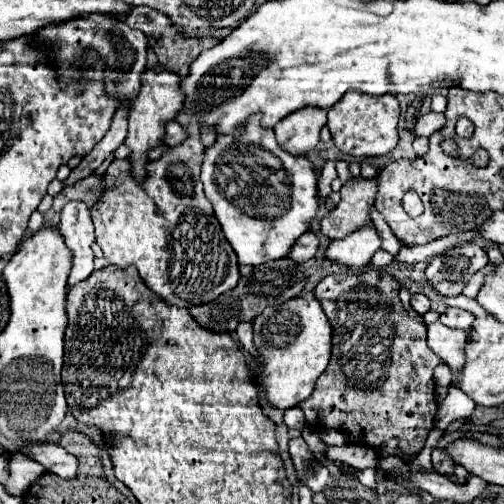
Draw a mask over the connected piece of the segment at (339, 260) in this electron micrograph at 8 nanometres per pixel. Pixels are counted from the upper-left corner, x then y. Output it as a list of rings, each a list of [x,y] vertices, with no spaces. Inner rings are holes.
[[[369,224],[341,240],[331,240],[331,244],[325,250],[325,258],[335,264],[341,264],[341,266],[361,270],[361,268],[369,266],[373,254],[379,248],[381,248],[381,238],[379,238],[375,226]]]

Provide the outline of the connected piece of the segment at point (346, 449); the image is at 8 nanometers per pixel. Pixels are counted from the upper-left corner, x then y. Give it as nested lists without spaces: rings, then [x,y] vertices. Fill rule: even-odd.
[[[347,444],[347,446],[327,446],[325,458],[331,462],[343,462],[353,468],[377,468],[377,454],[375,450],[361,446],[361,444]]]

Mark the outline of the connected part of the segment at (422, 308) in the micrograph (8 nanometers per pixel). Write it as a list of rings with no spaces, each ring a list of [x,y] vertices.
[[[413,294],[413,296],[411,296],[411,306],[413,306],[413,310],[419,312],[419,314],[425,314],[425,312],[431,308],[429,298],[427,298],[425,294]]]

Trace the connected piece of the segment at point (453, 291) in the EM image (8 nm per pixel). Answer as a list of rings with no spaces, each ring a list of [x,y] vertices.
[[[465,244],[435,256],[425,276],[431,286],[443,296],[457,296],[467,286],[469,278],[489,262],[485,250],[479,244]]]

